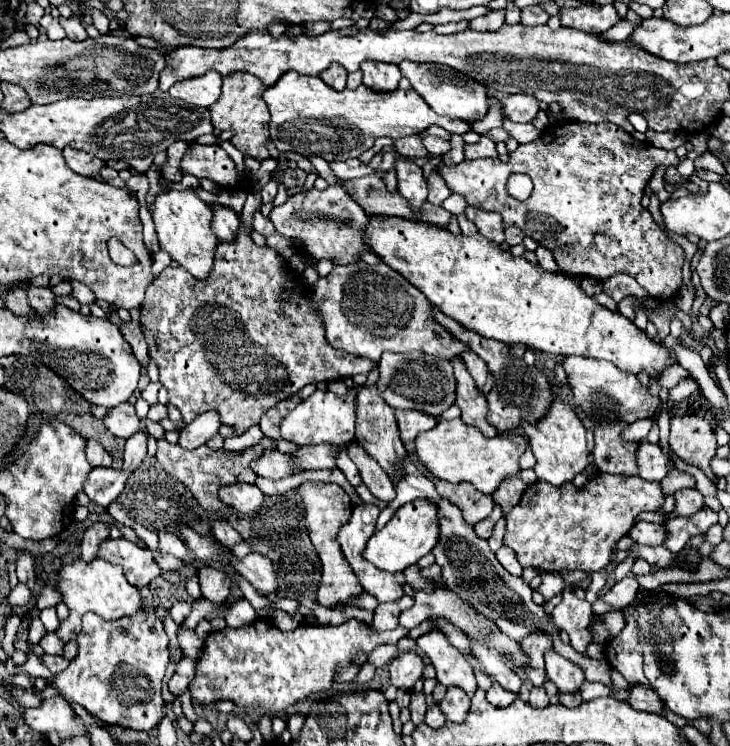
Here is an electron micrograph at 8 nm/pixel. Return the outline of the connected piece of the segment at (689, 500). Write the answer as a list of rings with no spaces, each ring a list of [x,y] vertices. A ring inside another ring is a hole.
[[[681,489],[675,493],[673,515],[675,517],[687,517],[687,515],[693,515],[695,511],[699,511],[703,505],[705,505],[703,495],[697,489]]]

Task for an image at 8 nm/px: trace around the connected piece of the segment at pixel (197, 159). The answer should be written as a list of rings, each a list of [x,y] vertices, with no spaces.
[[[217,143],[189,145],[181,159],[181,173],[183,175],[189,173],[199,179],[201,177],[211,179],[227,189],[239,189],[243,187],[243,181],[247,181],[245,177],[237,175],[237,167],[233,159]]]

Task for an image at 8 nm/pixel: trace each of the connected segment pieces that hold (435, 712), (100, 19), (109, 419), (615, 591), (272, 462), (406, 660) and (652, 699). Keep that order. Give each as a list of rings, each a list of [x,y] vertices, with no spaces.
[[[437,705],[429,707],[425,713],[425,725],[429,725],[431,729],[439,729],[443,727],[443,723],[445,723],[445,715],[439,711],[439,707]]]
[[[81,7],[81,11],[93,19],[93,25],[97,27],[97,31],[99,31],[101,35],[109,35],[109,33],[111,33],[111,29],[109,29],[109,19],[107,19],[101,11],[97,11],[97,9],[87,9],[87,7]]]
[[[123,403],[115,409],[109,409],[105,419],[103,419],[103,425],[115,435],[115,437],[121,437],[121,439],[129,439],[133,433],[139,431],[139,417],[133,409],[131,403]]]
[[[627,573],[625,579],[621,579],[607,595],[603,595],[601,599],[609,605],[615,605],[617,609],[621,607],[627,607],[629,603],[635,601],[635,595],[637,595],[637,589],[639,589],[639,581],[635,577],[635,573]]]
[[[271,449],[271,451],[263,451],[263,455],[251,463],[251,469],[259,477],[283,479],[283,477],[293,475],[293,471],[289,469],[289,463],[291,463],[291,459],[287,453],[279,453],[279,451]]]
[[[399,653],[395,659],[389,663],[389,675],[391,683],[397,689],[407,689],[411,691],[415,681],[423,675],[423,659],[417,653]]]
[[[633,685],[629,689],[627,703],[639,711],[647,711],[655,715],[663,715],[665,711],[665,705],[659,699],[659,695],[655,695],[655,691],[651,691],[651,687],[645,687],[645,685]]]

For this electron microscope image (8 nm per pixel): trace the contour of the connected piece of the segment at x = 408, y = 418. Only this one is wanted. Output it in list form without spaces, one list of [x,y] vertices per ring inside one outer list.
[[[395,411],[395,419],[397,419],[397,427],[403,443],[411,443],[415,435],[427,429],[433,429],[437,423],[435,419],[423,415],[421,411]]]

